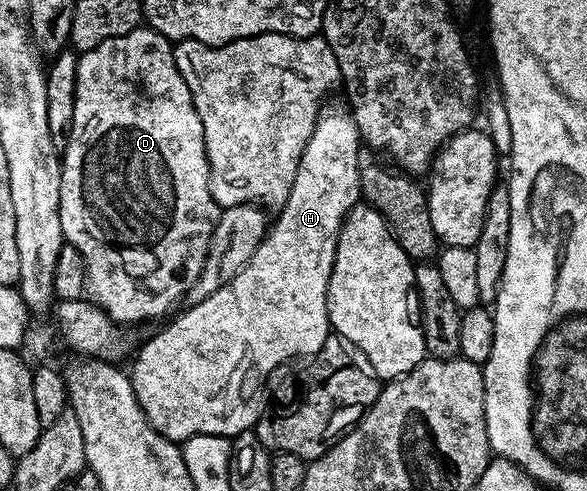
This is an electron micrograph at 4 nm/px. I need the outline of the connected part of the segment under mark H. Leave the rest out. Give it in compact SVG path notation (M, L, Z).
M322 112L317 118L317 126L299 159L299 167L295 175L295 183L291 187L291 195L287 203L276 214L277 222L272 222L271 228L266 232L264 239L259 243L255 255L246 263L235 276L231 278L215 295L207 295L207 299L190 304L189 310L182 317L174 319L170 325L165 325L141 350L137 353L137 358L133 361L131 368L131 380L135 397L145 413L146 419L171 442L184 443L191 437L202 439L221 439L226 437L232 439L239 433L248 433L256 426L257 418L263 412L261 406L261 388L265 385L265 380L280 367L284 361L293 361L296 357L312 359L323 347L325 340L331 335L329 323L329 312L327 311L327 287L333 274L333 264L339 259L339 242L341 240L341 228L345 222L345 216L353 210L362 200L361 184L359 183L359 154L361 154L363 142L360 133L357 131L357 124L353 122L352 116L345 113Z

